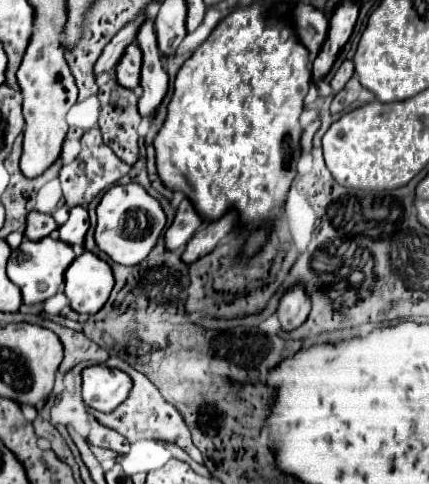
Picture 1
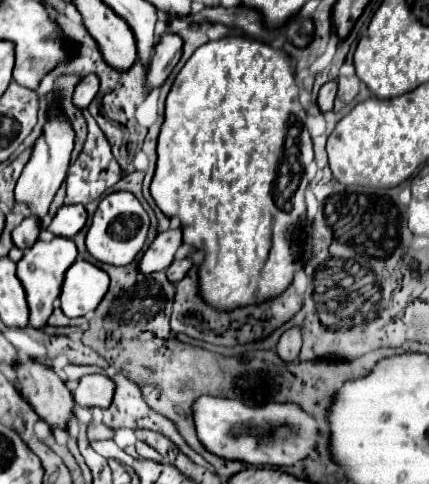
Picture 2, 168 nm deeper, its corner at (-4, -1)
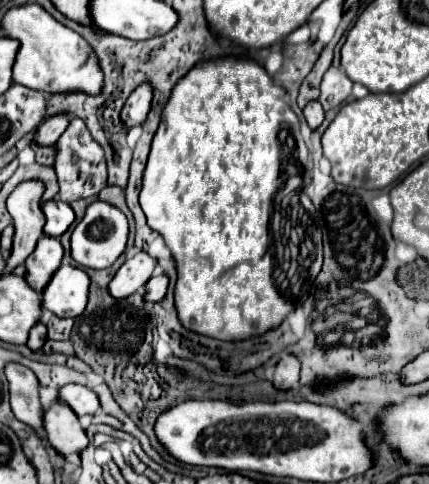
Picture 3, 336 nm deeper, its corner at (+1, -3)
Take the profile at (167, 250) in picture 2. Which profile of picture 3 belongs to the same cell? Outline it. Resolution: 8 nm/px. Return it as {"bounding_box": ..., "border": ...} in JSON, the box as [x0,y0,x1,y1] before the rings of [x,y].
{"bounding_box":[109,252,157,298],"border":[[[137,252],[133,258],[129,258],[119,272],[109,282],[109,292],[115,298],[127,298],[129,294],[137,292],[147,284],[153,270],[157,268],[157,260],[149,256],[147,252]]]}

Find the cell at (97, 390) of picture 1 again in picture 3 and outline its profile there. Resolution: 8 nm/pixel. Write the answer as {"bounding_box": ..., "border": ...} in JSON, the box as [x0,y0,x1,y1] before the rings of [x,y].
{"bounding_box":[59,384,99,416],"border":[[[67,384],[67,386],[63,386],[59,390],[59,400],[69,404],[71,410],[77,416],[99,412],[99,396],[93,390],[81,386],[81,384]]]}

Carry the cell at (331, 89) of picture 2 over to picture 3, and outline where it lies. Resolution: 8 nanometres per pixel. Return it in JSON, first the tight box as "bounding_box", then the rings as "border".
{"bounding_box":[303,100,323,128],"border":[[[311,100],[305,108],[303,108],[303,114],[309,122],[309,128],[317,128],[321,122],[323,122],[323,106],[319,100]]]}

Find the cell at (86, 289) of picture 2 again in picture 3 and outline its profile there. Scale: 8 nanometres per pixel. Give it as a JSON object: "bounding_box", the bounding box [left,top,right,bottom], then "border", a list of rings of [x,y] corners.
{"bounding_box":[43,266,91,318],"border":[[[61,266],[53,274],[51,284],[43,290],[43,306],[59,318],[75,318],[83,314],[83,308],[87,306],[89,284],[91,280],[85,270]]]}

